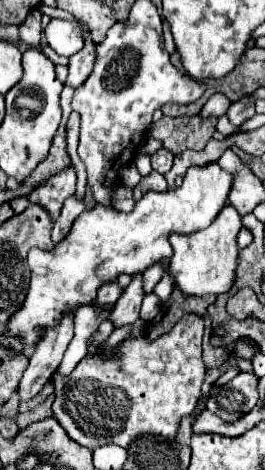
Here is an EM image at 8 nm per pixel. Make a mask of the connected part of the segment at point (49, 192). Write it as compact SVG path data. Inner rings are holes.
M67 166L67 170L61 170L59 174L53 174L47 182L39 184L31 194L29 200L33 204L41 204L53 220L57 220L59 210L63 208L63 202L75 194L77 186L77 174L73 166Z

